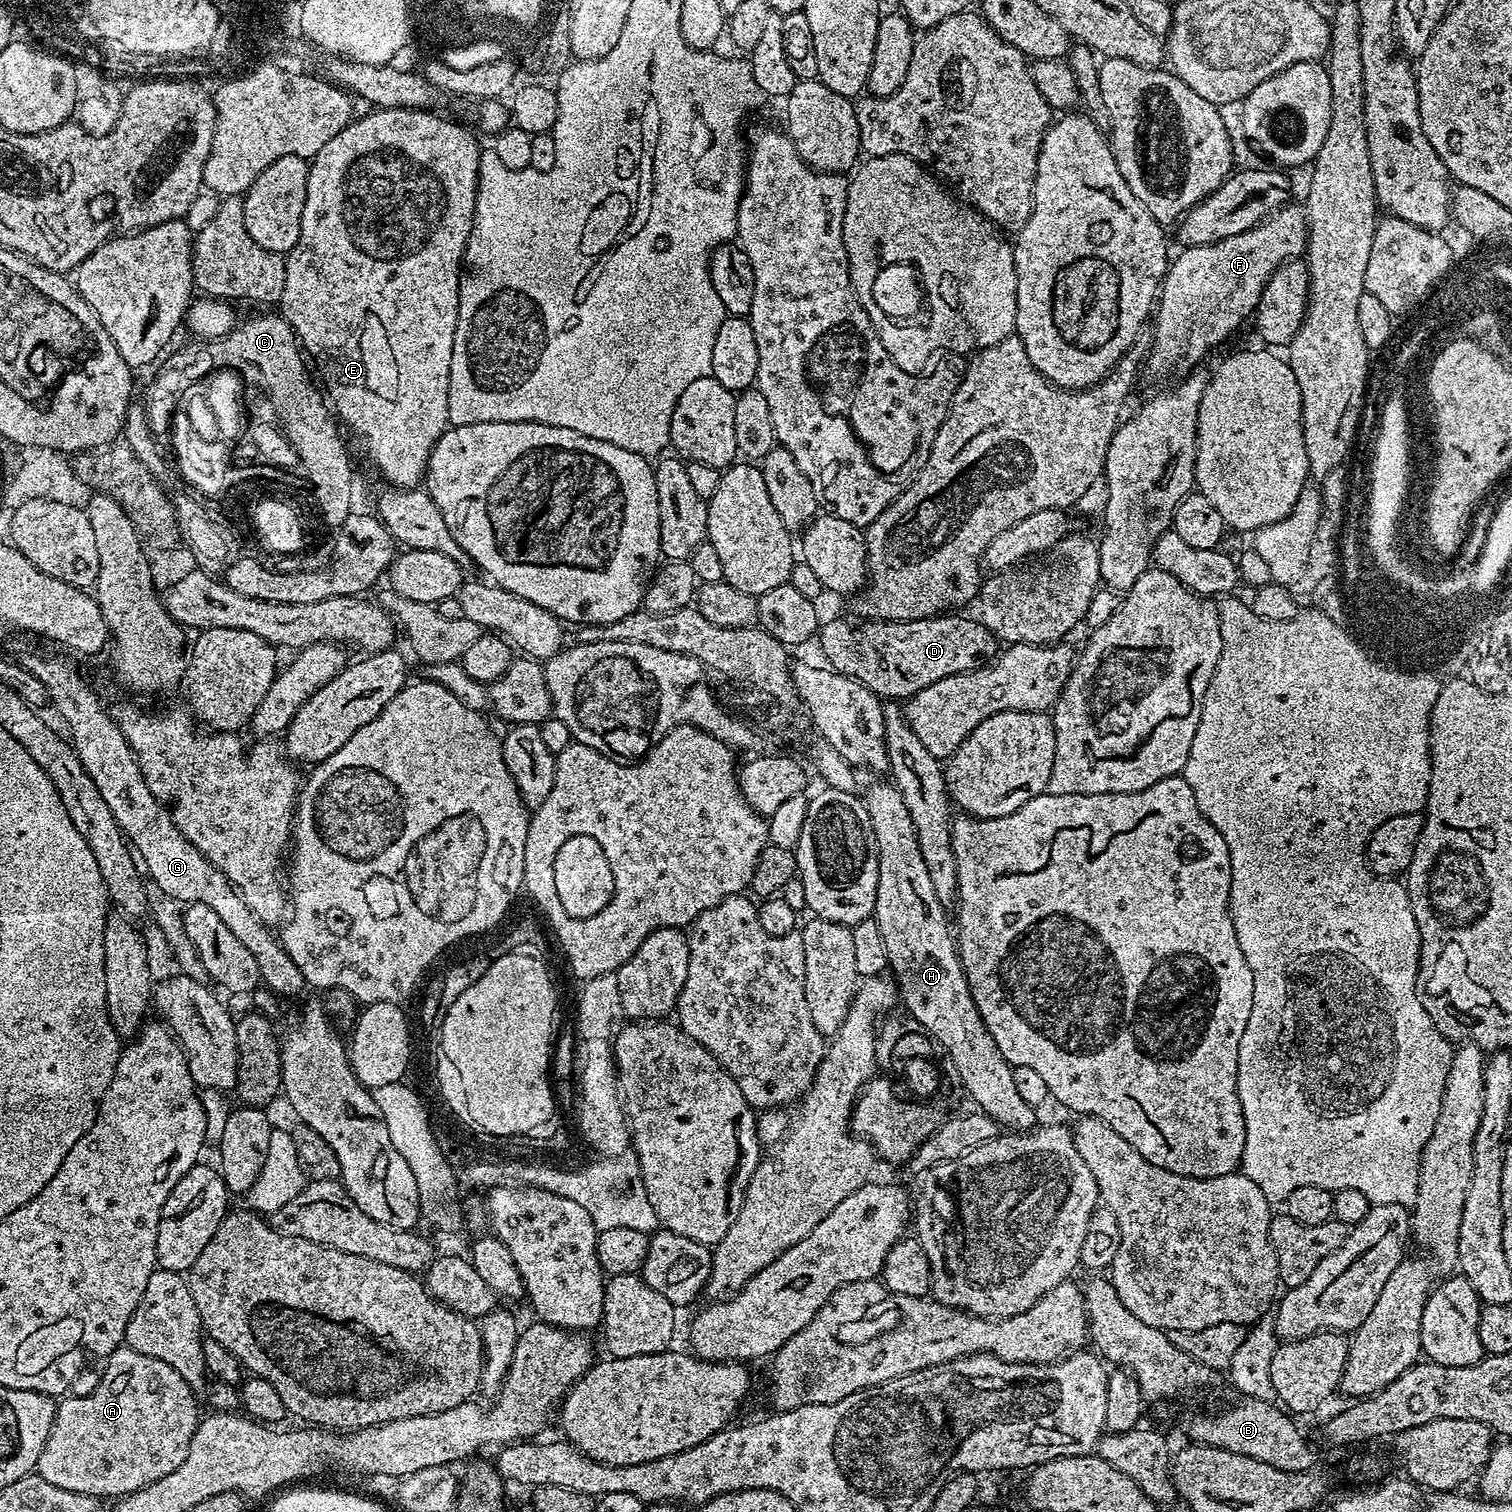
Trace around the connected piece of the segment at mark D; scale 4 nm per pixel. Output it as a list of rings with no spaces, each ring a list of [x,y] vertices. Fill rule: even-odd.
[[[941,614],[928,616],[925,620],[870,620],[864,618],[857,622],[855,619],[852,619],[853,621],[825,619],[818,629],[820,652],[828,659],[825,660],[827,667],[832,668],[835,672],[841,672],[862,682],[878,697],[887,698],[892,702],[904,702],[914,694],[918,694],[918,690],[926,690],[926,686],[942,678],[972,672],[996,659],[998,655],[996,635],[985,624],[981,624],[979,619],[967,620],[966,617],[960,615],[964,614]]]

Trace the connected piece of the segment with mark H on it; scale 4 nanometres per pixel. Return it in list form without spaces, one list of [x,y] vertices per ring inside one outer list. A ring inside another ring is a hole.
[[[885,782],[870,785],[868,793],[863,793],[862,799],[864,809],[870,818],[878,854],[878,890],[874,919],[878,922],[878,930],[882,930],[882,942],[886,942],[888,968],[896,981],[899,999],[908,1007],[905,1008],[907,1015],[915,1018],[937,1045],[940,1043],[944,1047],[947,1059],[954,1066],[958,1066],[962,1088],[968,1091],[969,1098],[976,1103],[973,1105],[979,1111],[994,1118],[1004,1130],[1031,1130],[1037,1127],[1037,1109],[1031,1108],[1018,1095],[1018,1089],[1014,1087],[1013,1067],[1006,1062],[1006,1058],[1002,1058],[998,1042],[994,1042],[990,1030],[986,1030],[978,1014],[978,1006],[970,994],[968,980],[964,976],[964,967],[960,964],[953,929],[952,932],[948,929],[946,908],[934,894],[933,883],[918,846],[918,836],[914,834],[914,822],[910,822],[910,814],[906,810],[906,802],[902,802],[902,794],[896,789],[895,784]]]

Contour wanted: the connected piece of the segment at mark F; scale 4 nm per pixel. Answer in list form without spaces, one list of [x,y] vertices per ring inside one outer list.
[[[1292,207],[1278,209],[1273,216],[1242,234],[1234,234],[1206,246],[1184,248],[1177,256],[1175,253],[1171,257],[1154,308],[1156,329],[1152,332],[1152,349],[1149,347],[1146,352],[1147,375],[1148,372],[1152,376],[1172,376],[1175,372],[1191,373],[1195,364],[1200,364],[1207,358],[1211,348],[1230,339],[1239,330],[1240,323],[1255,313],[1265,288],[1280,265],[1299,260],[1305,255],[1308,246],[1308,218],[1303,207]]]

